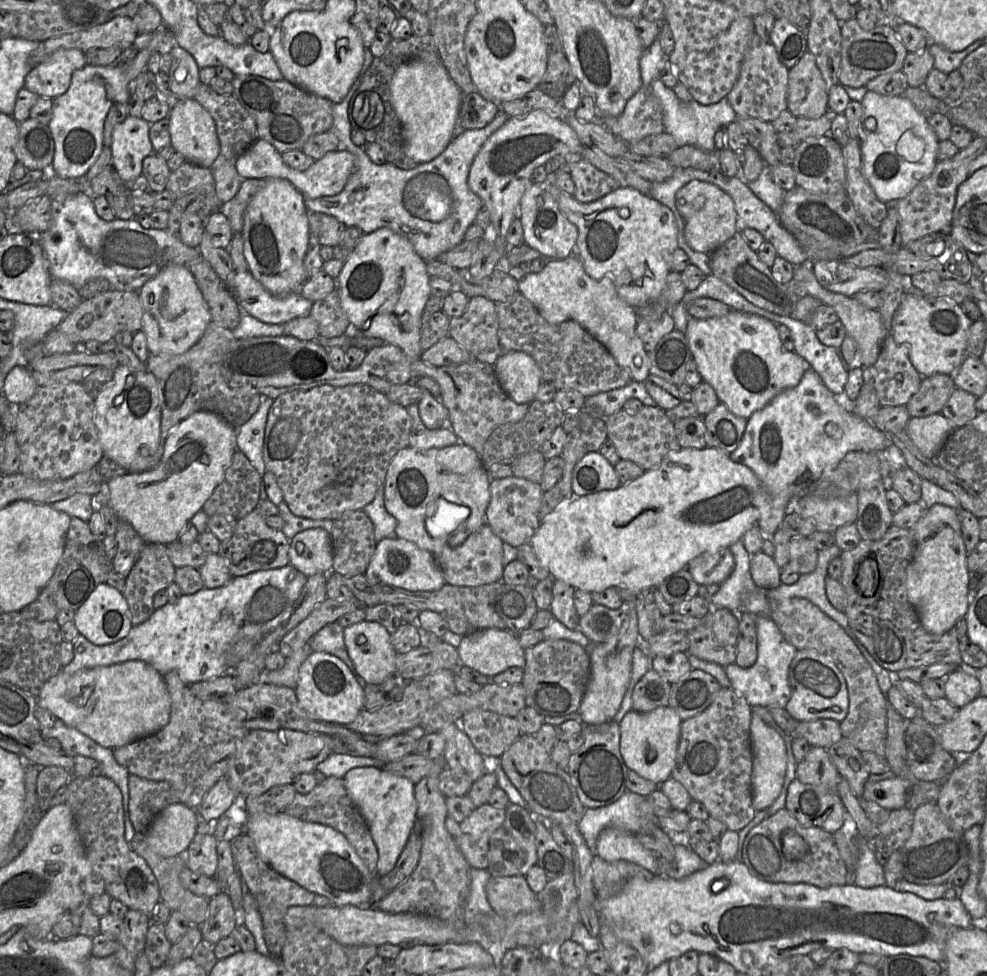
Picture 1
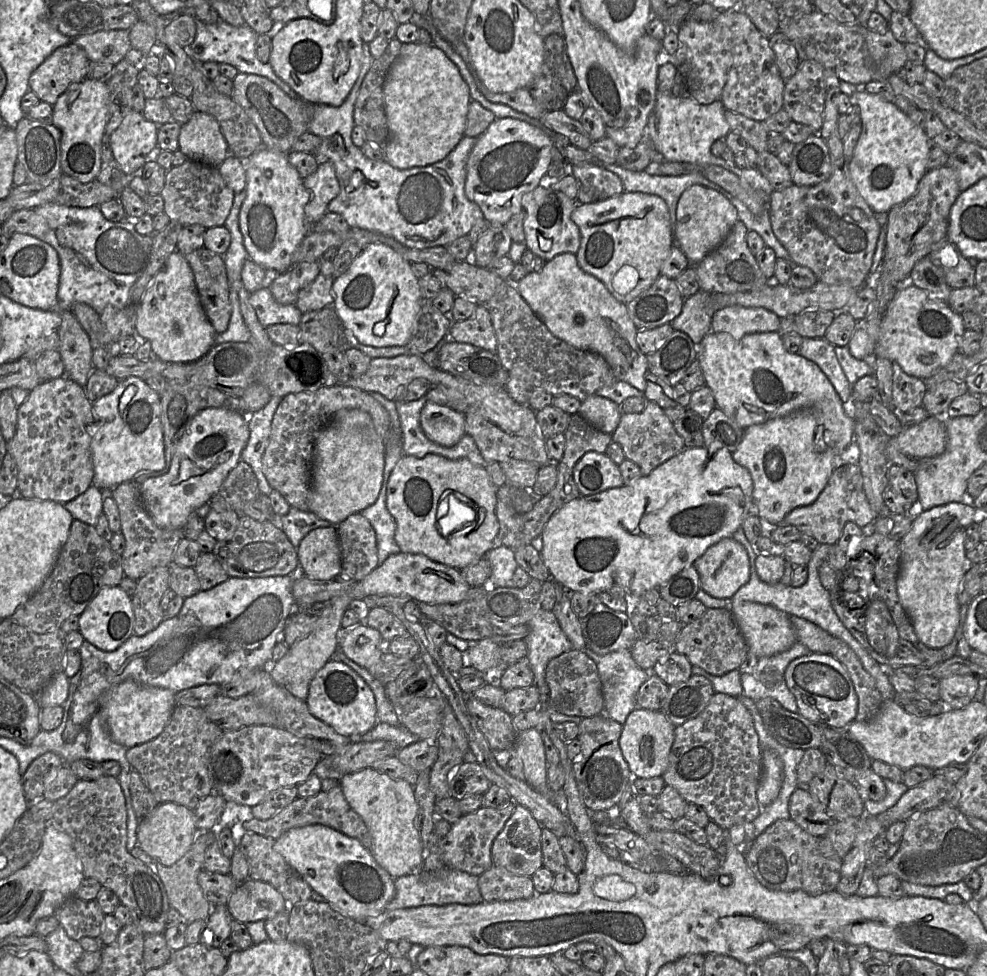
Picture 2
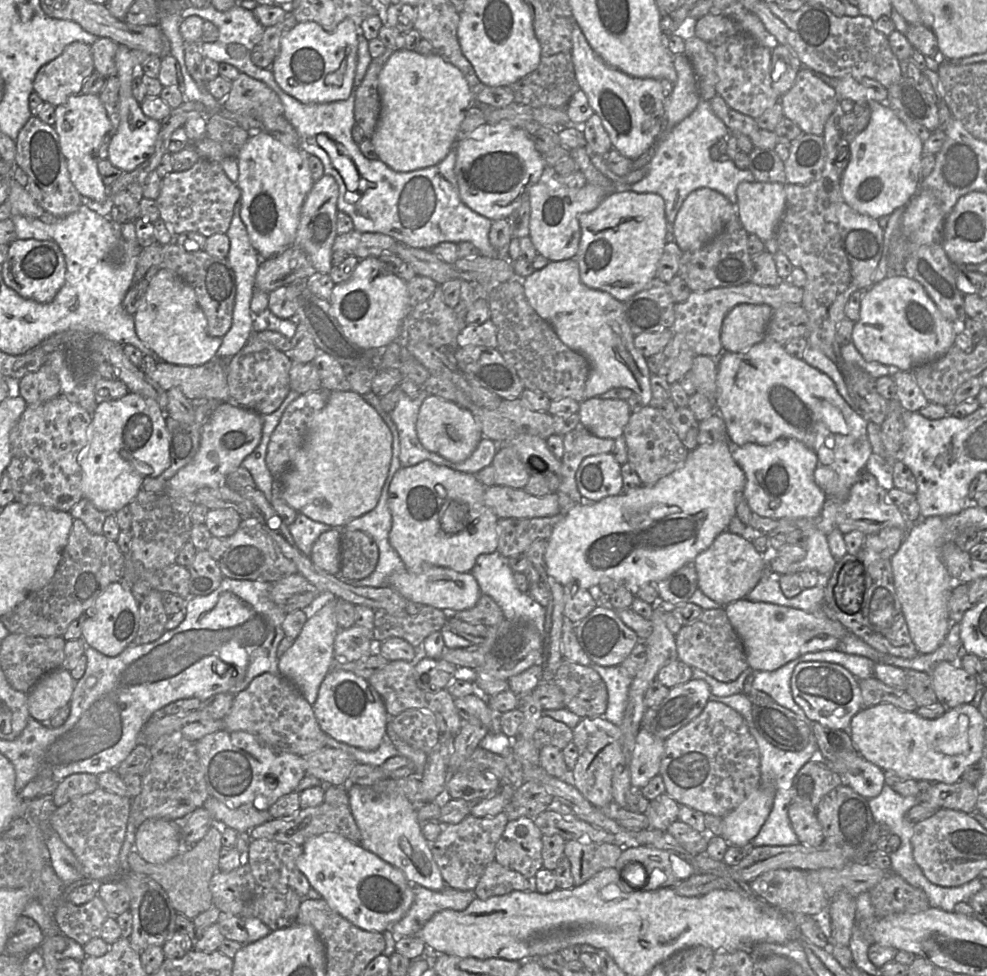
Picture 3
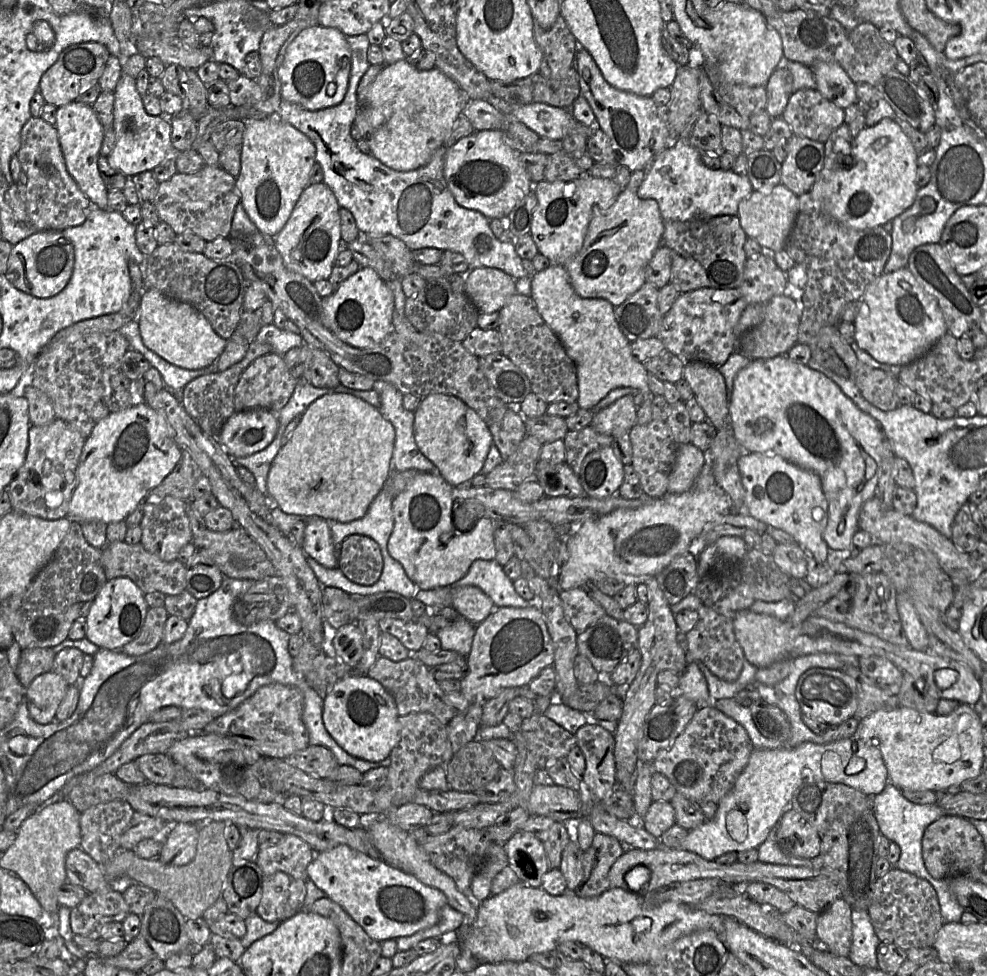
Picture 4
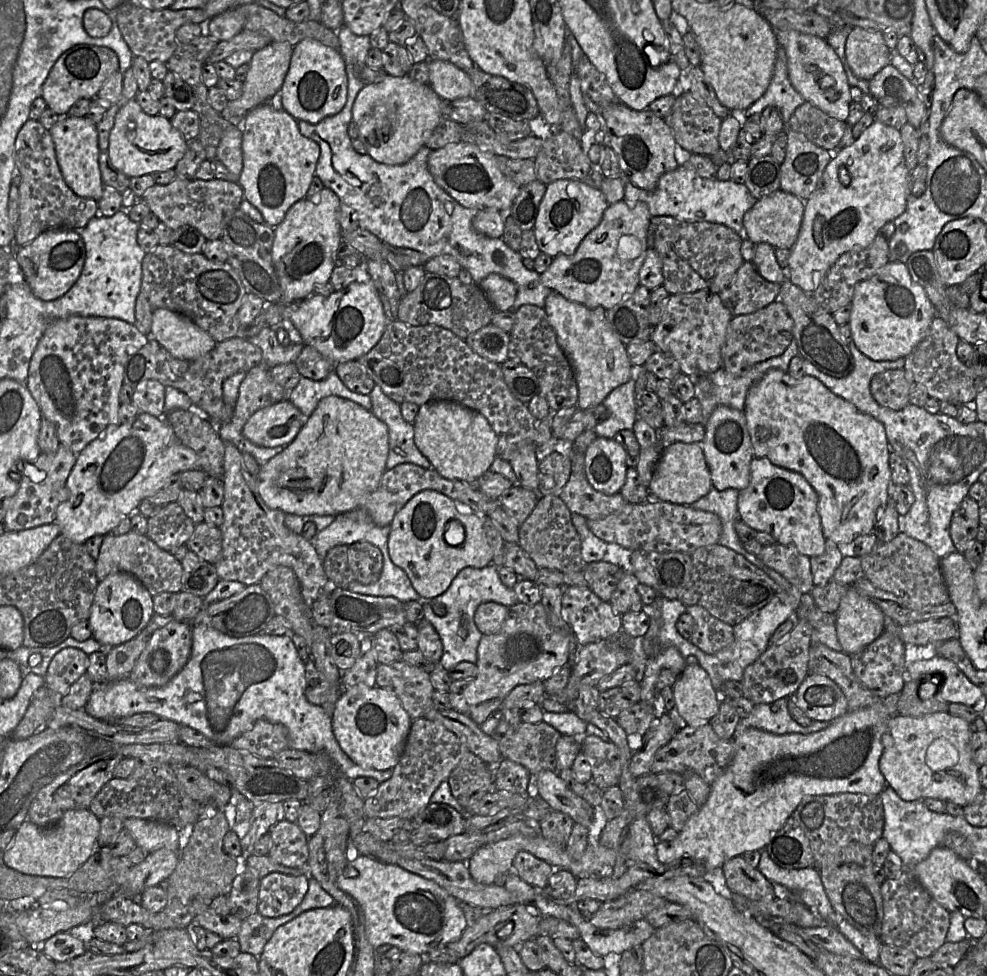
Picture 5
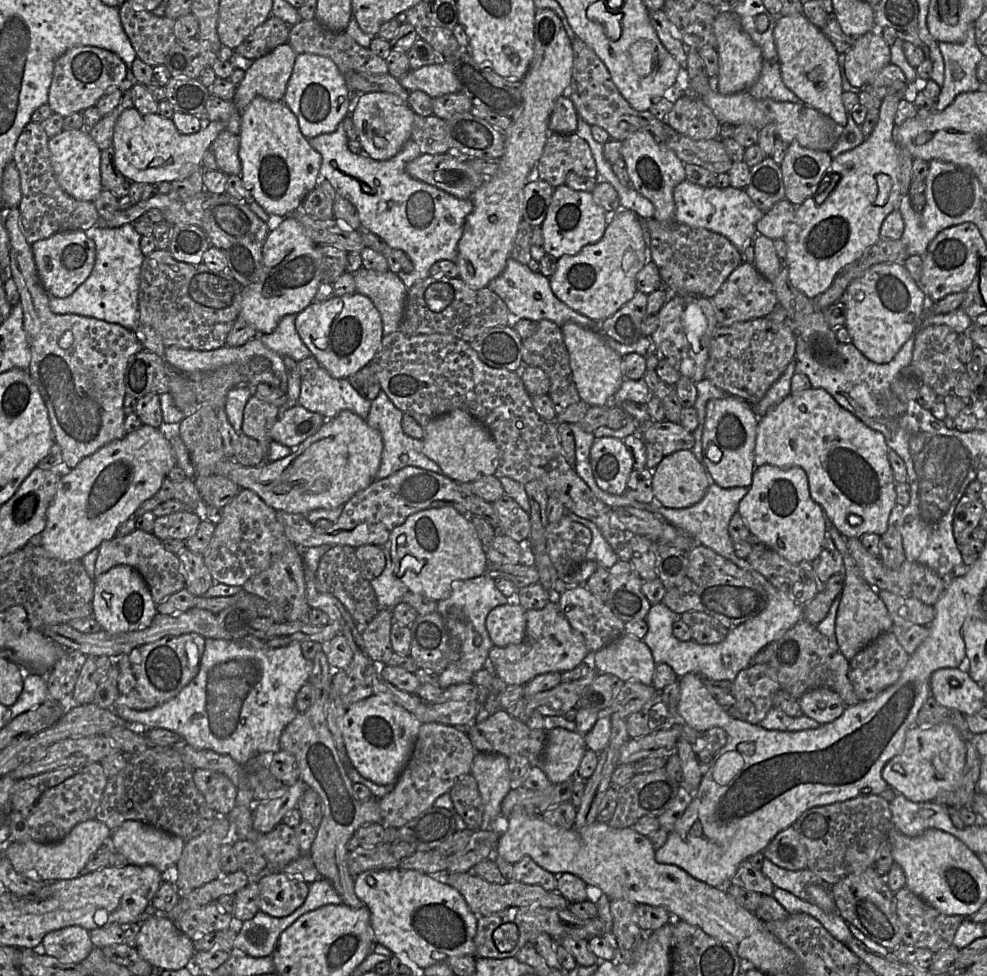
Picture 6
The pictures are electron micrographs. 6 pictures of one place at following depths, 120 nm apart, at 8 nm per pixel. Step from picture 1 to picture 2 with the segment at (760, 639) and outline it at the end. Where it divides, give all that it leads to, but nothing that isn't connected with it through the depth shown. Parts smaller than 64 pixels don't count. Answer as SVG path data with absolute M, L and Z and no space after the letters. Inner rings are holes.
M796 642L784 652L759 658L753 673L741 673L743 695L752 700L770 697L777 700L788 711L798 712L796 699L786 684L785 671L794 659L810 653L806 646Z

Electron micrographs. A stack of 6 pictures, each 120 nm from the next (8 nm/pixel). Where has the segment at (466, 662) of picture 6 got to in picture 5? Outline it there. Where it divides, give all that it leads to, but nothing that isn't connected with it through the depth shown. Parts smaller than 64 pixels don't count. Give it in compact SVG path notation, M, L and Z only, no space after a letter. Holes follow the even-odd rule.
M490 564L483 568L467 567L461 570L442 595L431 599L434 604L445 606L447 613L444 617L437 616L431 604L423 605L424 618L435 628L441 638L443 655L440 665L445 670L450 671L460 662L477 662L477 648L483 633L475 625L474 614L480 604L496 602L509 608L519 602L514 589L502 583L498 568L500 567Z

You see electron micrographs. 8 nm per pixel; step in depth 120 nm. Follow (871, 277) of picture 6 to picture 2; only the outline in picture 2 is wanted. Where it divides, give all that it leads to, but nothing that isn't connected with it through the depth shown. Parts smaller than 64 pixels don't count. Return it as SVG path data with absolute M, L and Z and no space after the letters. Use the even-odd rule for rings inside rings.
M906 284L897 290L885 311L879 327L878 341L869 336L863 327L863 321L858 321L847 347L856 359L864 360L866 356L874 353L898 363L906 373L926 379L945 367L959 351L960 340L965 330L962 315L955 312L948 303L934 300L923 289Z

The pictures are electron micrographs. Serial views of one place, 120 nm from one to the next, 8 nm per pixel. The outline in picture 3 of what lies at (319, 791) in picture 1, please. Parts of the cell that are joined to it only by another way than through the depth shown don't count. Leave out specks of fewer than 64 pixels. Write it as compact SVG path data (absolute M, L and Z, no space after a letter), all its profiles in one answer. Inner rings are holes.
M326 802L317 807L300 809L293 817L272 819L256 826L249 832L252 839L265 839L297 845L303 845L308 839L324 833L335 833L354 843L361 844L361 833L349 805L332 806Z

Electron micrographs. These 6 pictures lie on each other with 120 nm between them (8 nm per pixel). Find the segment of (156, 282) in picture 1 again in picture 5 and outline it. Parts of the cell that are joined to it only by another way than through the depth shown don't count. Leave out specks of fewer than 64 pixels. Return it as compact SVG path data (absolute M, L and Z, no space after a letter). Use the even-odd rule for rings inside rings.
M154 309L151 337L173 357L194 360L212 351L217 342L191 319L168 309Z

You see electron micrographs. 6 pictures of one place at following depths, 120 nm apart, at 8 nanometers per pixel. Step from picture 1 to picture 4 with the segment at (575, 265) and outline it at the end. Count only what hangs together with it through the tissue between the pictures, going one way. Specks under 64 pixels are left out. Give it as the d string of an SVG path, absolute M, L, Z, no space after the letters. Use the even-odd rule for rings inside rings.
M551 265L536 272L531 279L531 297L546 324L560 340L576 366L580 408L595 407L607 394L619 387L639 389L644 401L637 412L637 424L651 422L654 394L648 385L648 371L631 351L631 342L621 331L614 314L615 307L606 299L579 296L570 281L566 268Z

